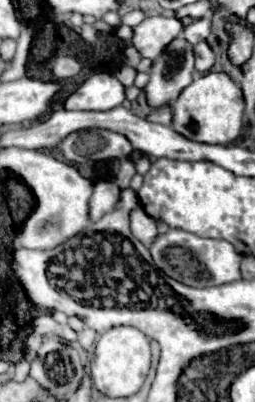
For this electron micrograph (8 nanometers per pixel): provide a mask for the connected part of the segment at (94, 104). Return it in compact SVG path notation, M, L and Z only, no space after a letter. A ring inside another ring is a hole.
M109 73L85 79L63 103L67 111L107 111L125 101L125 87Z

